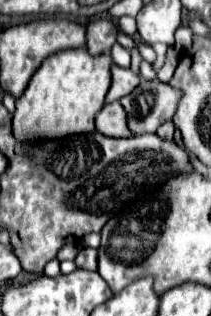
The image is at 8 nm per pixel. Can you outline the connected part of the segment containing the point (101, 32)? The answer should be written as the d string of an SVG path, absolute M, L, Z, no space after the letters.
M97 18L97 20L91 20L87 24L87 36L89 36L89 42L87 42L87 48L91 54L99 54L99 52L105 52L109 50L117 40L117 22L115 20L105 20L105 18Z

